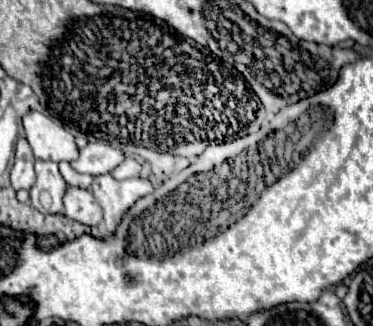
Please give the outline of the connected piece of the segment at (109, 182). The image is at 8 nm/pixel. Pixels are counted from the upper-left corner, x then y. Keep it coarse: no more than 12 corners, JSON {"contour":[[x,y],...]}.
{"contour":[[98,175],[90,185],[114,233],[122,215],[152,183],[144,177],[116,181]]}

